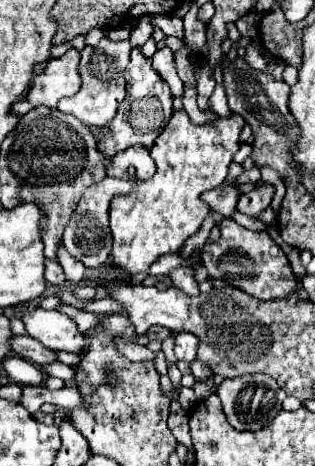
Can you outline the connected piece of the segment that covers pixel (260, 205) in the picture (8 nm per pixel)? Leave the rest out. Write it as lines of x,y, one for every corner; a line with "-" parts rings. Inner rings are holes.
262,182
262,184
258,184
252,192
240,196
240,200
238,200
238,210
240,210
242,214
256,216
256,214
260,214
262,210
266,210
266,208
270,206
274,194
274,186
268,184
268,182

